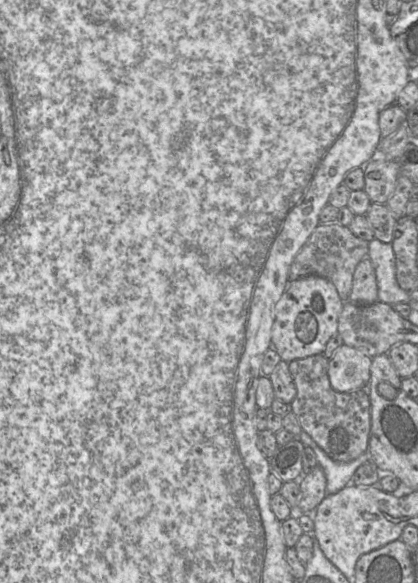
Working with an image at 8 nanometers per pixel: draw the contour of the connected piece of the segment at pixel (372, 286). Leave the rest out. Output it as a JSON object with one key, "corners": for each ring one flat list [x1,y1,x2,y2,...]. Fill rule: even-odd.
{"corners":[[369,258,362,259,355,268,348,301,358,305,370,305,378,301,375,270]]}

